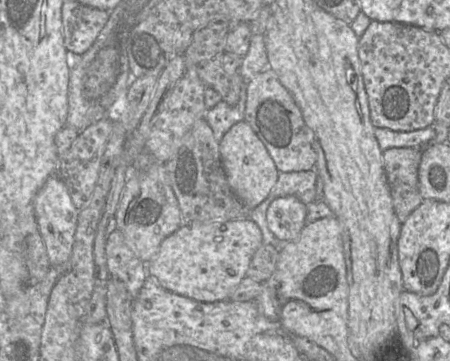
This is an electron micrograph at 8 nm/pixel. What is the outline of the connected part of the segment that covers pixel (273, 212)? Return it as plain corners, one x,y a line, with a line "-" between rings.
278,197
267,209
267,225
278,240
292,241
298,238
306,225
306,214
307,205
297,197

